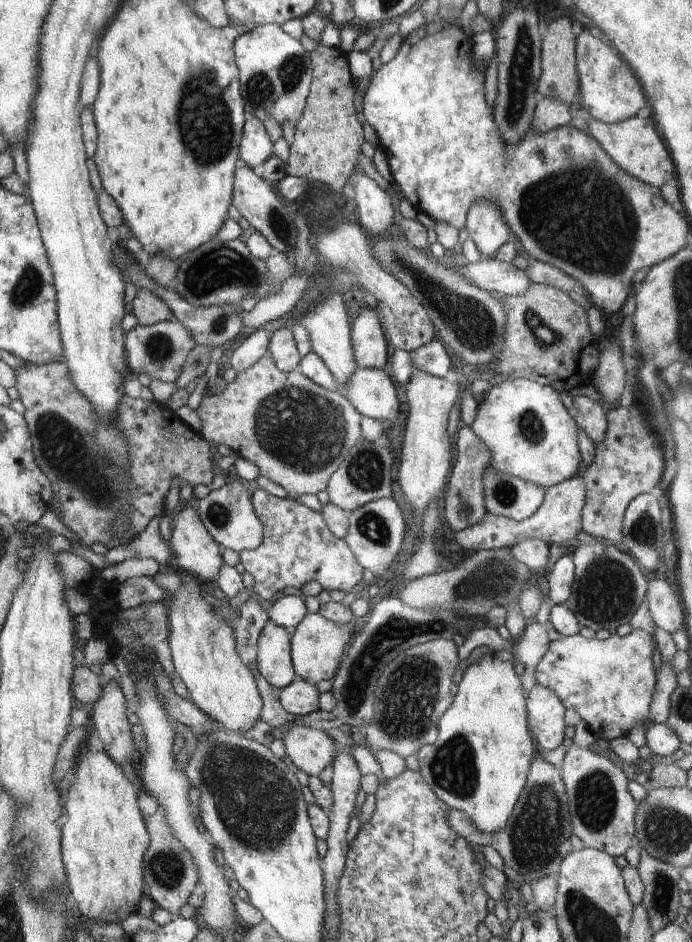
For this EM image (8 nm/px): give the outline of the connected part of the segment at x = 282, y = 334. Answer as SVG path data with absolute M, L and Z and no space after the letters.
M276 330L269 340L269 355L279 370L290 373L299 369L301 355L297 350L291 330Z

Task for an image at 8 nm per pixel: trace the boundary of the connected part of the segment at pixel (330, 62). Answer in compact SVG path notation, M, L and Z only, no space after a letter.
M320 43L309 56L312 70L310 94L302 118L296 122L285 172L287 176L304 178L310 183L322 182L334 192L340 192L357 166L358 152L364 140L363 125L354 106L357 82L350 74L348 55L340 48L328 48Z

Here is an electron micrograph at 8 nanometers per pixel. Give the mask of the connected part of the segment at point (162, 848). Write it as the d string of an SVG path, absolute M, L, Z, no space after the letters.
M159 807L144 820L149 835L149 848L143 859L145 894L167 917L176 917L180 908L188 903L190 896L199 891L195 861L192 854L172 835L164 808Z

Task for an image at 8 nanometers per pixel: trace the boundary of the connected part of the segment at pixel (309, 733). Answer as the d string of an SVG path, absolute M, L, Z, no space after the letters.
M288 722L284 726L290 728L283 732L281 742L299 770L309 777L318 777L326 766L334 762L337 745L326 731Z

